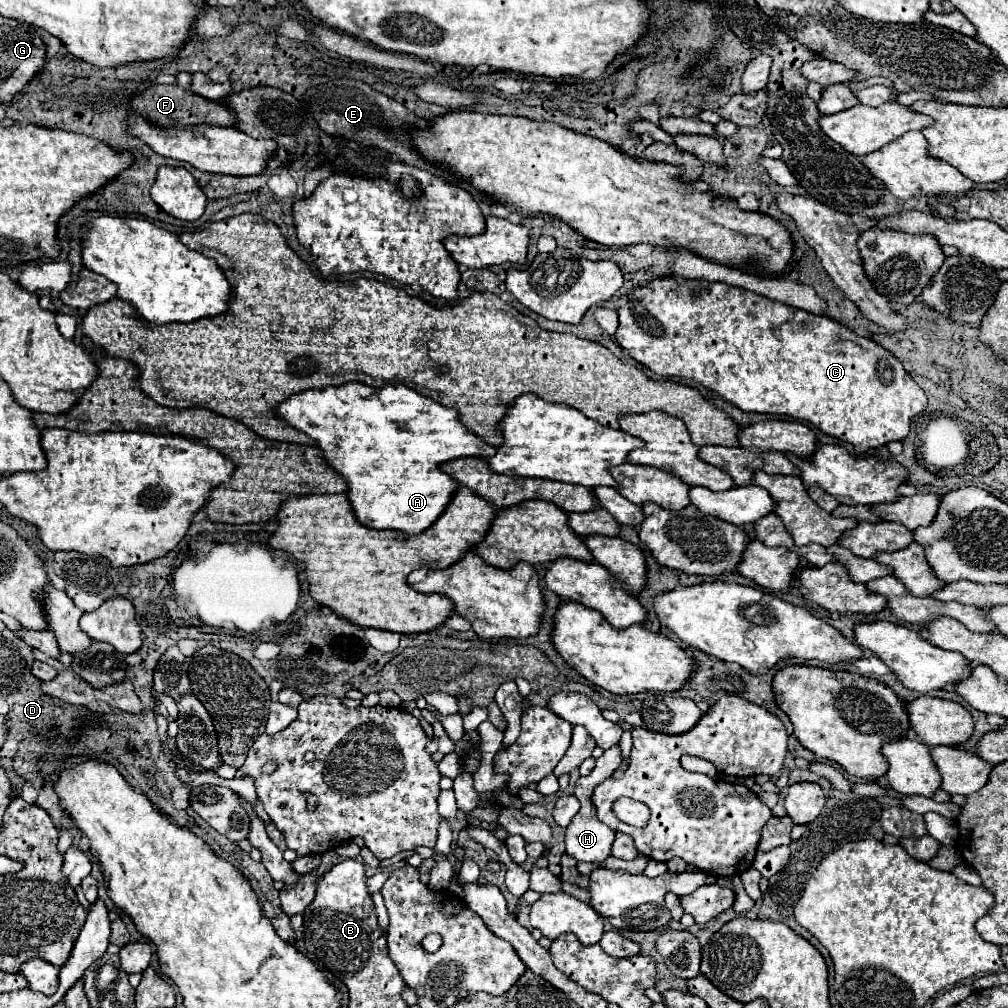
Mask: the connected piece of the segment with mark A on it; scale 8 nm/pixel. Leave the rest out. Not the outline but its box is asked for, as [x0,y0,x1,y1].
[275,381,495,535]

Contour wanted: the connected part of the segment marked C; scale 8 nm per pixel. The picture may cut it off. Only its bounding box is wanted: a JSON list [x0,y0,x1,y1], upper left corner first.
[617,275,927,455]

